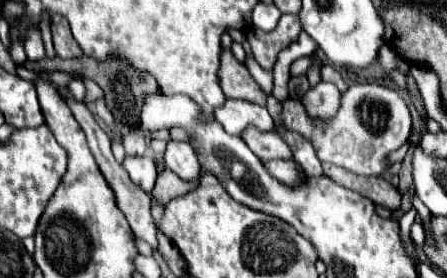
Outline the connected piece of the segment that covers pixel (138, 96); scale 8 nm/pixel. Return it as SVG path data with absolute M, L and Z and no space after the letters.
M81 57L81 59L69 61L65 69L67 71L79 71L81 75L89 77L91 81L95 81L103 89L103 93L105 93L107 109L123 125L137 125L139 123L139 115L141 115L143 95L145 93L155 93L159 89L157 81L153 81L153 77L149 73L135 71L127 61L121 61L117 57L109 57L109 61L93 61L91 57Z

